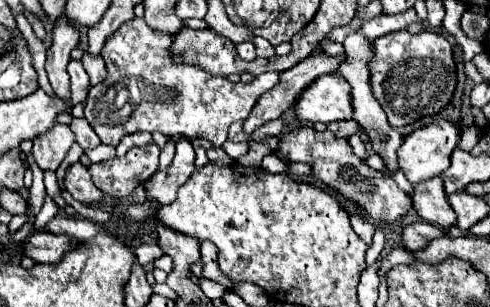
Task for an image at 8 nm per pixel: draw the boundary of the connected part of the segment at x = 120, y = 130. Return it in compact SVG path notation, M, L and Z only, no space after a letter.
M143 18L121 24L119 30L107 38L101 56L109 74L101 84L91 88L85 102L85 118L103 144L117 146L125 134L133 134L135 130L157 130L165 136L205 138L221 146L227 140L231 122L245 120L257 98L279 82L277 72L263 72L249 84L235 84L227 78L211 76L199 66L177 64L171 52L171 38L171 34L149 28Z

